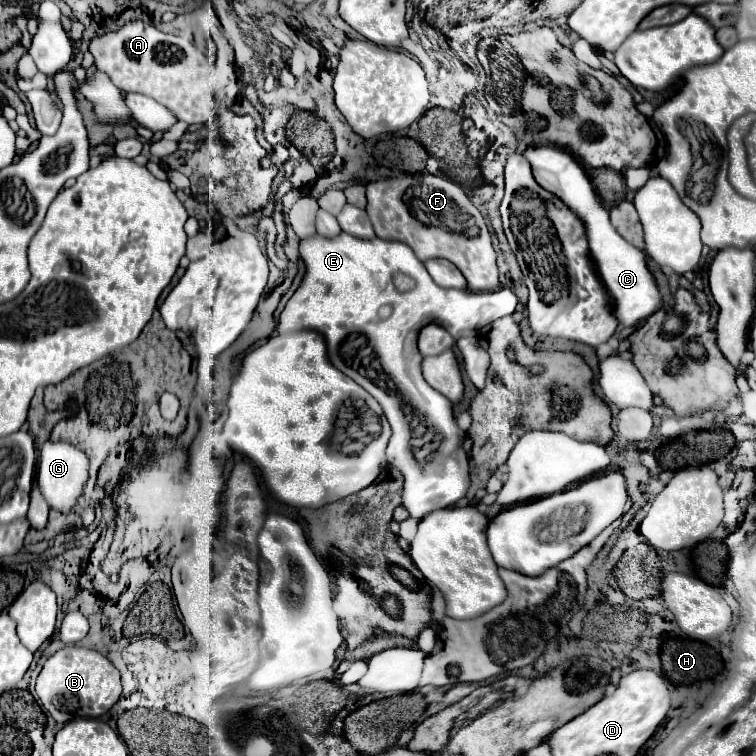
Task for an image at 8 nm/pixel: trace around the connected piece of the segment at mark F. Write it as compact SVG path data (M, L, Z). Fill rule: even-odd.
M424 174L424 176L414 176L414 178L404 176L404 178L372 182L368 184L366 194L364 194L362 184L354 184L354 186L348 186L344 194L350 204L360 206L360 208L366 206L366 196L368 196L366 212L370 216L370 222L378 238L398 240L412 246L416 258L420 258L422 262L428 258L450 260L454 266L460 268L472 292L490 292L500 286L498 268L496 268L496 252L492 248L486 222L458 184L448 182L446 178L440 178L440 176ZM388 182L400 184L400 192L394 194L394 186Z

